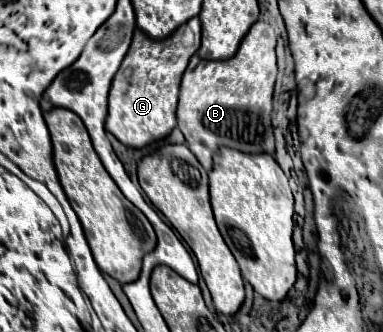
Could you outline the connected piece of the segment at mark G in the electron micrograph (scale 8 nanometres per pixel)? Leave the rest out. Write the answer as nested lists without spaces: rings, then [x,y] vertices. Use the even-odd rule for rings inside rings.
[[[194,17],[180,25],[166,39],[152,39],[136,29],[128,55],[124,57],[110,89],[106,129],[126,147],[142,149],[152,141],[160,141],[176,127],[176,103],[180,79],[186,71],[188,59],[200,47],[200,19]]]

